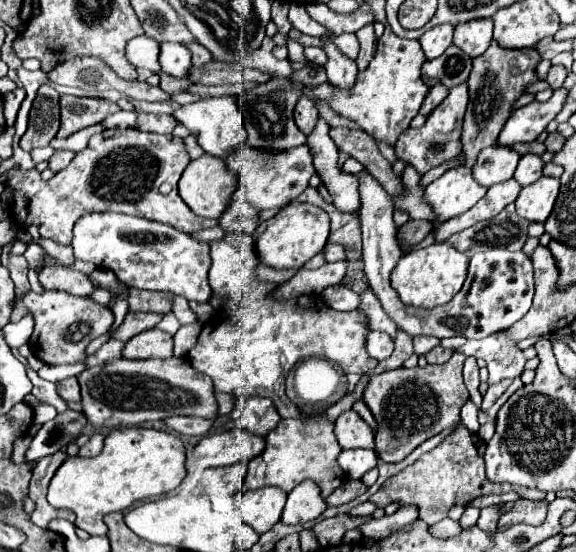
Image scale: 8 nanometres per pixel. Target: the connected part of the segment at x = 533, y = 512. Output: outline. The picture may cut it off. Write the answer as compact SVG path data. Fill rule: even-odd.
M519 498L515 502L513 510L501 516L499 528L507 528L507 526L511 526L515 522L529 522L529 524L543 522L545 512L547 512L547 500L533 502L533 500L527 500L527 498Z

